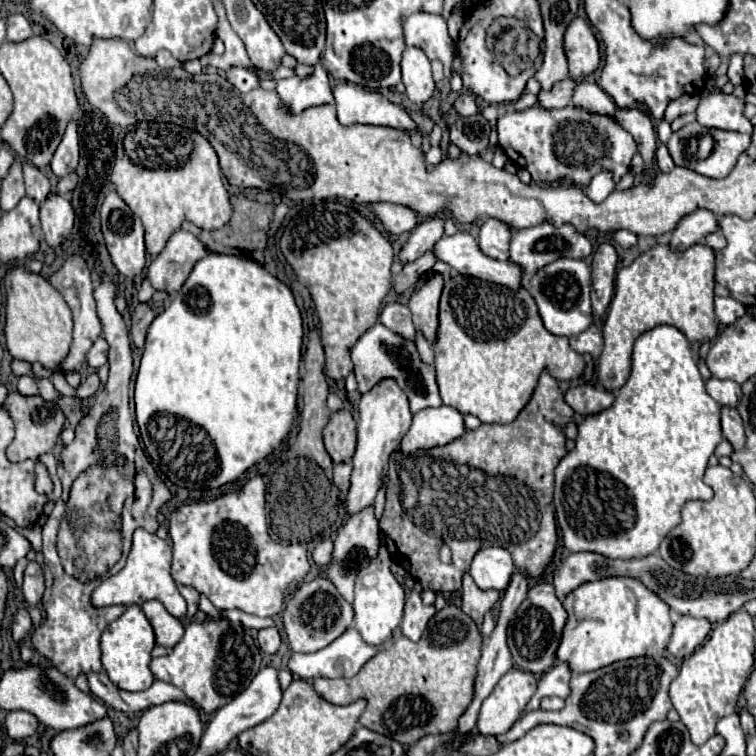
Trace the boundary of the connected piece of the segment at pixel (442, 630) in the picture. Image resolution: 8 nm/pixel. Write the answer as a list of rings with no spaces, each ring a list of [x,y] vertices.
[[[448,604],[430,620],[430,636],[422,636],[418,642],[398,636],[368,660],[354,678],[318,678],[314,680],[314,690],[330,704],[340,706],[364,698],[368,706],[362,714],[362,726],[410,746],[422,736],[452,732],[456,728],[458,716],[466,710],[474,694],[480,646],[482,636],[470,616],[458,606]]]

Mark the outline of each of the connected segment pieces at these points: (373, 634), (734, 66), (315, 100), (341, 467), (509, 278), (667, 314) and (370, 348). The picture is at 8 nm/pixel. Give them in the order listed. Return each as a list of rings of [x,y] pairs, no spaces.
[[[380,550],[378,560],[372,560],[356,576],[356,598],[354,598],[354,626],[368,644],[384,644],[392,640],[392,630],[400,624],[404,612],[404,586],[390,572],[390,556]]]
[[[734,54],[728,60],[728,78],[734,86],[740,86],[744,80],[744,56]]]
[[[318,64],[308,78],[286,78],[286,80],[276,80],[276,92],[280,94],[282,102],[290,106],[294,114],[312,108],[312,106],[322,106],[322,104],[334,104],[332,96],[332,86],[326,70]]]
[[[344,462],[344,464],[336,464],[334,466],[334,486],[340,488],[342,492],[348,492],[350,488],[350,474],[352,474],[352,464]]]
[[[458,232],[454,236],[442,236],[434,244],[434,254],[438,260],[450,264],[460,274],[474,276],[474,278],[494,282],[500,286],[508,286],[512,290],[518,290],[524,280],[522,268],[518,268],[518,264],[510,264],[510,260],[500,262],[500,260],[486,256],[478,248],[476,238],[468,232]]]
[[[656,244],[642,252],[630,266],[618,270],[616,276],[616,290],[614,298],[602,328],[604,336],[604,350],[598,360],[598,380],[602,386],[610,392],[620,390],[628,376],[630,376],[630,366],[632,366],[632,348],[636,338],[660,324],[670,324],[676,326],[690,342],[704,342],[704,340],[714,340],[718,334],[718,320],[714,314],[714,266],[716,266],[716,256],[712,248],[706,248],[706,244],[694,244],[684,252],[674,252],[668,244]]]
[[[376,324],[368,332],[364,332],[360,336],[360,340],[354,344],[350,354],[352,354],[352,362],[354,362],[358,390],[362,394],[368,392],[382,378],[394,378],[400,384],[400,388],[406,392],[406,396],[410,400],[410,410],[414,414],[424,410],[424,408],[442,404],[440,394],[438,394],[438,386],[436,386],[436,378],[434,378],[434,368],[420,362],[414,342],[396,336],[386,326]]]

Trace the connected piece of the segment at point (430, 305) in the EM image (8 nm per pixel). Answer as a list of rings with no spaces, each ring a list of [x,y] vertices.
[[[434,274],[408,300],[408,308],[412,312],[416,330],[422,332],[430,344],[434,344],[434,340],[438,338],[438,300],[442,286],[444,286],[442,276]]]

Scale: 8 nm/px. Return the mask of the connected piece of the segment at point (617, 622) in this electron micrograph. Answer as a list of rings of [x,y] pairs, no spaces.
[[[604,578],[586,582],[564,598],[568,612],[566,628],[558,644],[556,660],[566,662],[570,672],[592,672],[618,660],[664,654],[672,620],[670,608],[634,578]]]

